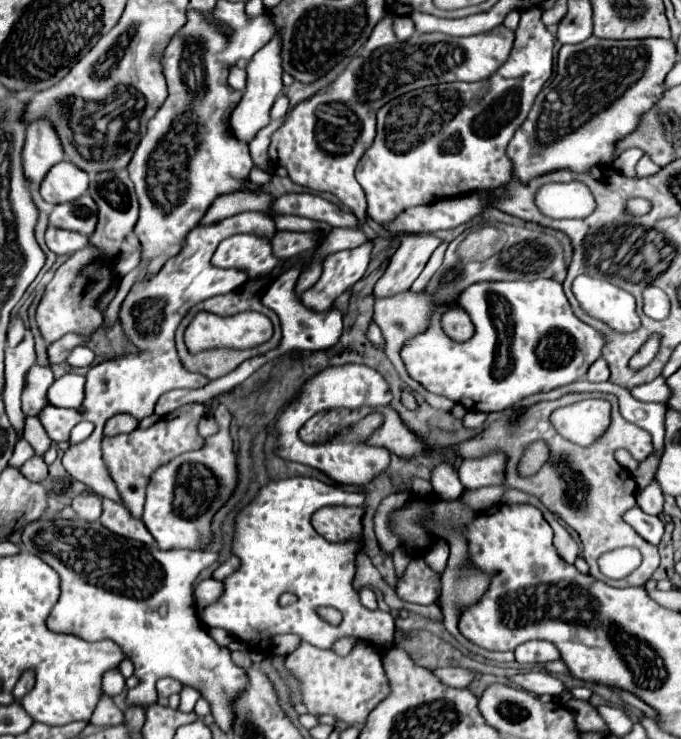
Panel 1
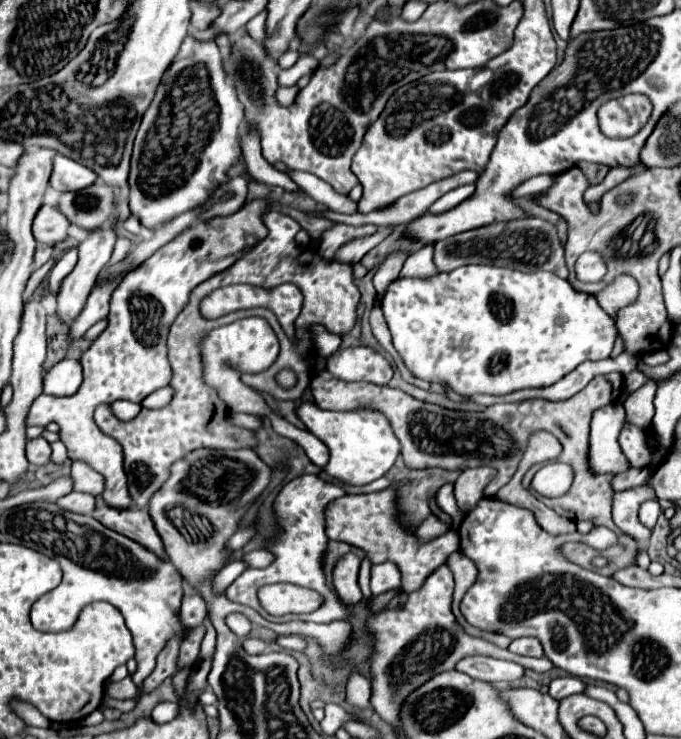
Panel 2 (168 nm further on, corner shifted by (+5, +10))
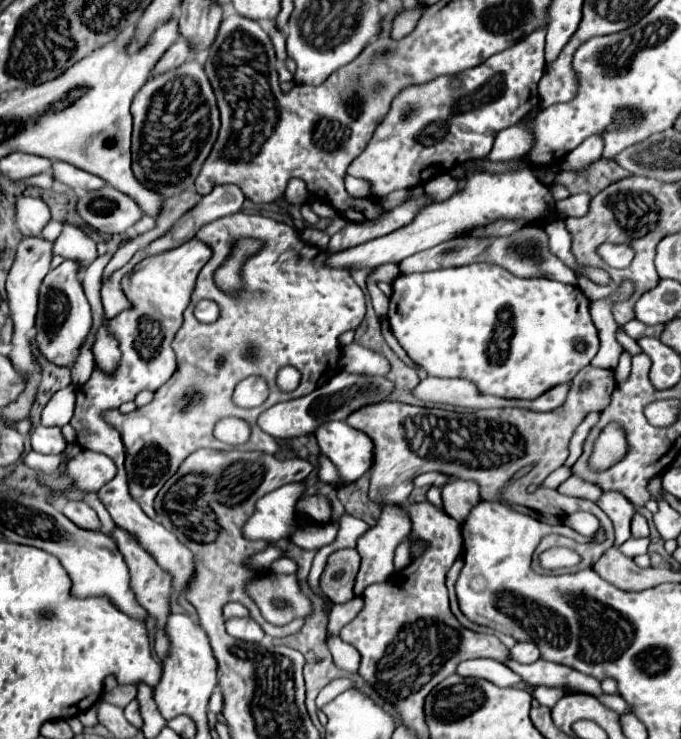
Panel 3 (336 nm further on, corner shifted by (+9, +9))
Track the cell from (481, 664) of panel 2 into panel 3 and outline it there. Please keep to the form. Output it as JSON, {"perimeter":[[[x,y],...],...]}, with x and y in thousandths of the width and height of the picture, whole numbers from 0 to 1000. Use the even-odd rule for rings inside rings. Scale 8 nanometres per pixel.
{"perimeter":[[[695,892],[671,900],[671,913],[677,916],[706,916],[730,930],[756,930],[765,924],[765,916],[753,911],[747,903],[736,900],[733,894],[724,892]]]}

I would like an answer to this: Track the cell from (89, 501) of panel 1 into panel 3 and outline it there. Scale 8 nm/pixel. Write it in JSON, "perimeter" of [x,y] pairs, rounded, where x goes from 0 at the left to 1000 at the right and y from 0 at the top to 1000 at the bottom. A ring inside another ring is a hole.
{"perimeter":[[[98,678],[90,683],[90,691],[107,708],[113,708],[113,713],[128,713],[128,719],[145,719],[148,716],[148,705],[145,705],[142,694],[122,678]]]}

